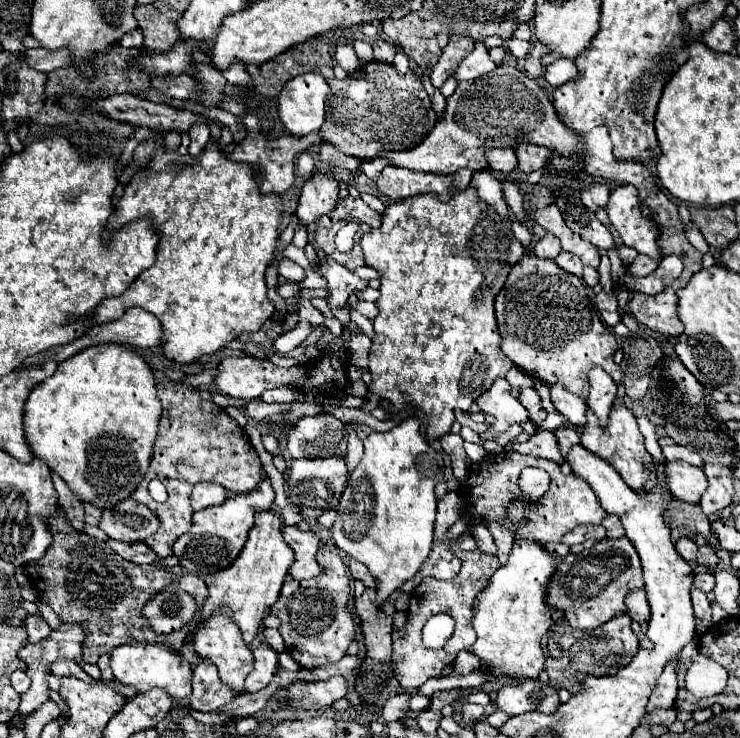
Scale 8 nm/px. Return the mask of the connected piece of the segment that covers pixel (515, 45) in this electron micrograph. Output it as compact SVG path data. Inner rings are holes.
M511 38L511 40L507 42L507 48L509 48L509 52L511 52L515 58L526 58L530 52L530 43L517 40L517 38Z

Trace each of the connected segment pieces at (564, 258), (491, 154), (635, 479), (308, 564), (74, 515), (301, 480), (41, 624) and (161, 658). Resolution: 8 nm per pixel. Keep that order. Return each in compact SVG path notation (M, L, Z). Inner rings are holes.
M561 252L561 254L555 258L555 262L557 262L563 270L581 276L583 264L581 264L581 258L579 258L579 256L575 256L575 254L571 254L571 252Z
M513 148L489 150L485 156L489 160L491 170L499 170L503 174L509 174L509 172L513 172L517 168L517 156L515 156L515 150Z
M615 404L611 408L607 426L601 426L597 422L597 416L591 410L587 410L587 424L585 424L583 434L581 434L581 446L595 452L603 460L607 460L633 490L651 488L651 476L655 474L653 472L655 464L653 464L651 454L645 450L645 440L637 428L637 420L625 404Z
M285 526L283 528L283 538L295 552L295 562L289 568L291 578L295 580L305 580L305 578L315 578L321 574L321 566L315 560L315 554L319 550L319 538L313 532L303 532L297 526Z
M51 472L51 478L53 478L55 490L59 494L59 506L63 508L63 512L69 518L71 526L75 530L83 530L83 524L85 524L85 520L83 520L83 514L85 514L83 502L77 498L77 494L73 494L69 490L69 486L65 486L65 480L57 472Z
M295 458L291 460L289 464L289 472L287 472L287 488L289 488L289 500L303 508L303 506L309 506L309 508L319 508L319 510L329 510L329 508L335 508L339 504L339 498L341 498L341 492L347 484L347 478L349 478L349 472L347 472L347 466L345 466L345 460L343 458Z
M29 614L25 618L25 626L27 626L27 632L29 632L29 642L39 642L39 640L43 640L51 634L49 624L39 614Z
M127 642L111 652L111 668L117 682L131 686L135 692L147 692L149 688L165 688L175 700L185 700L191 694L191 664L183 662L179 652L165 644Z

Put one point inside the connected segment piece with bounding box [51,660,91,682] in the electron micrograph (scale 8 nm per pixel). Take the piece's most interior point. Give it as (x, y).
(62, 667)

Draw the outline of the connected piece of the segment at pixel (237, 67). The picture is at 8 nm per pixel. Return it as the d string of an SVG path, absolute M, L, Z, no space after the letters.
M233 64L229 70L223 72L225 80L229 84L235 84L235 86L243 86L247 88L249 86L249 74L245 72L245 64Z

